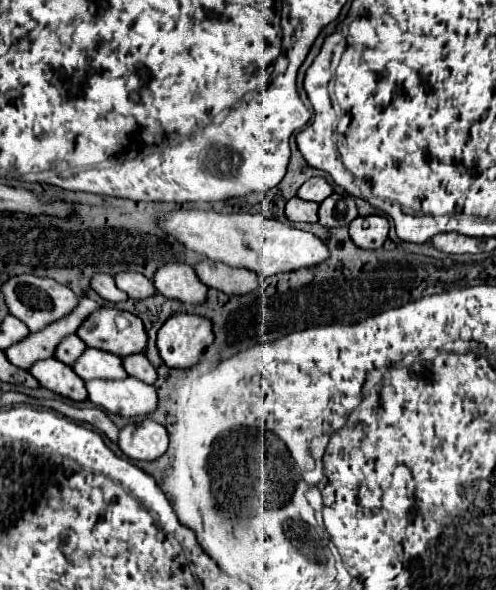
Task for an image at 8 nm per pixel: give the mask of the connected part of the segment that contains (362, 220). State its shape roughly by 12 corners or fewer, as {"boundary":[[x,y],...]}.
{"boundary":[[357,216],[351,240],[365,250],[381,248],[389,232],[385,216]]}

